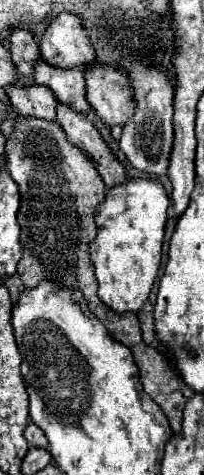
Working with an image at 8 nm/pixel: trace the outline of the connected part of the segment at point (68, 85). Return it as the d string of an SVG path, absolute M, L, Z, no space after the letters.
M37 61L35 83L49 87L57 99L73 111L83 115L91 111L91 105L85 97L85 75L77 73L77 69L53 69L51 65L45 65L45 61Z

